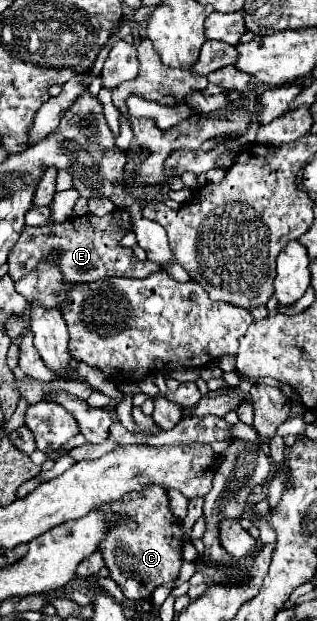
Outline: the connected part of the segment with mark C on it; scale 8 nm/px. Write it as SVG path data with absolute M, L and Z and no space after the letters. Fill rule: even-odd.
M147 487L125 495L125 499L111 503L111 511L125 515L127 519L109 531L107 539L99 545L105 565L111 577L123 589L127 599L141 601L149 597L159 585L175 581L181 571L181 525L169 511L169 497L163 487ZM131 529L131 531L127 531Z

